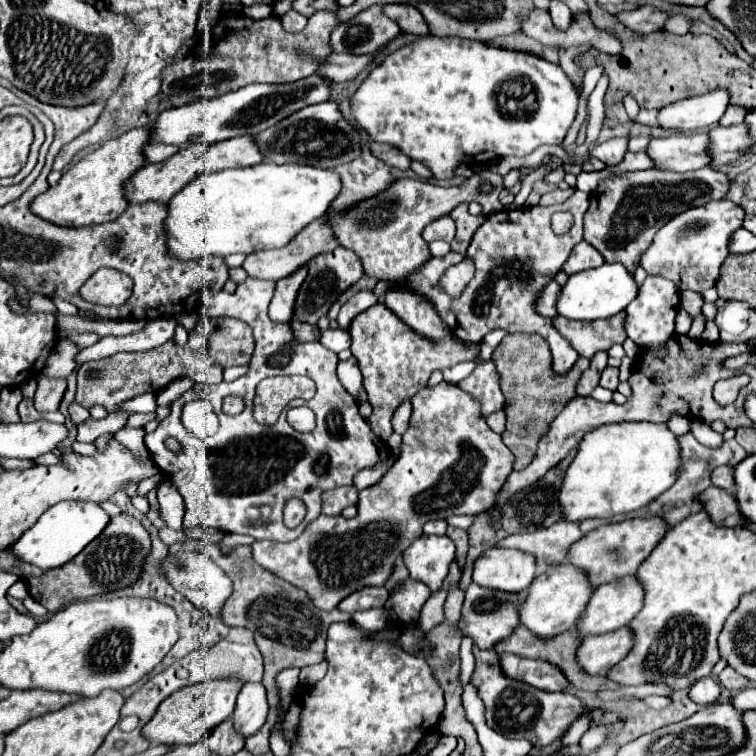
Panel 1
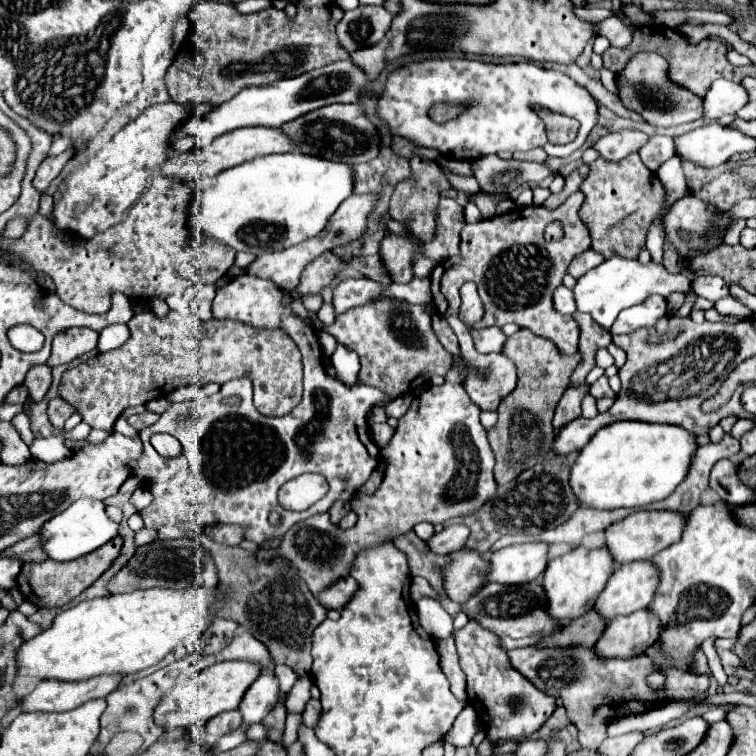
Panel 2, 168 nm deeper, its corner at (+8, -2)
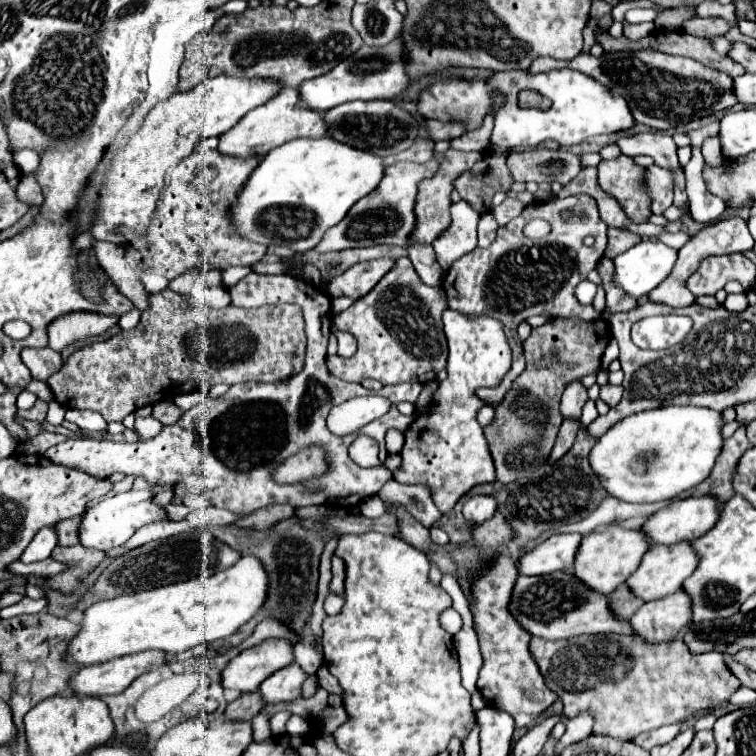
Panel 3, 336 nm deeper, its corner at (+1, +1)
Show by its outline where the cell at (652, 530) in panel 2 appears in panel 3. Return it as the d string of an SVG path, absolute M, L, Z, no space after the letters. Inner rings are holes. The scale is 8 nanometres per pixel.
M701 495L701 497L687 497L673 501L671 505L657 511L641 529L649 535L653 543L673 545L679 541L693 541L701 537L703 533L713 529L717 521L719 521L719 499L713 495Z

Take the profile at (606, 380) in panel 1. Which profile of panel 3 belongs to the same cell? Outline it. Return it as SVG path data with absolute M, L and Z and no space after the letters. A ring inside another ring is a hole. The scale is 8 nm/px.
M603 385L601 387L601 399L609 405L609 407L615 407L619 401L621 401L621 393L623 393L623 387L615 387L615 385Z

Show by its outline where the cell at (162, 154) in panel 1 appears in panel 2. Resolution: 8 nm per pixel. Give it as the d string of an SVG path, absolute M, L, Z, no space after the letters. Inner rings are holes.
M174 136L170 140L170 150L172 152L186 152L186 150L192 150L194 146L196 146L194 136Z

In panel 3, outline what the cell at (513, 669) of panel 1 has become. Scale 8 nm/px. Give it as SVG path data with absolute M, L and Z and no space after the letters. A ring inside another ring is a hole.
M579 635L563 641L543 641L539 637L531 639L531 653L545 677L551 691L559 695L565 703L563 713L575 717L579 711L591 711L595 715L593 733L611 735L615 739L631 741L639 733L659 729L669 723L685 721L697 711L713 709L715 705L727 701L735 689L741 687L739 679L723 663L723 655L711 653L691 653L681 639L649 643L635 635Z

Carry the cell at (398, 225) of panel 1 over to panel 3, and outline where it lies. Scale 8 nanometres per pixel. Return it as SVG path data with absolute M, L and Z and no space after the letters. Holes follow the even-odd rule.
M529 149L523 153L511 153L507 157L507 167L513 173L515 181L535 181L535 183L569 183L577 177L583 163L581 157L565 149Z

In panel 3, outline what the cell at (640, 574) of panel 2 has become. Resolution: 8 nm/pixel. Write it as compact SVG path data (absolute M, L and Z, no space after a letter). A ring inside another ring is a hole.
M679 541L677 545L653 545L643 555L639 569L627 579L627 585L643 601L653 601L679 591L683 587L683 581L697 569L697 565L699 565L699 555L695 553L695 549L691 549L689 541Z

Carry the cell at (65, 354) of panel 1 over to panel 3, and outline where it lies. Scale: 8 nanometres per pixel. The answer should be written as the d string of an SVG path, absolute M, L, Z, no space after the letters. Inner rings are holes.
M67 313L67 317L59 317L59 321L51 321L47 327L49 347L55 351L63 351L63 347L107 331L117 325L119 317L105 317L99 313Z

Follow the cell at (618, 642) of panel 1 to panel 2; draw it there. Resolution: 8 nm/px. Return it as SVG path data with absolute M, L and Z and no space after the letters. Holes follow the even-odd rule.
M638 610L630 616L618 616L608 622L594 648L600 658L632 658L644 654L656 644L660 634L660 620L648 610Z

